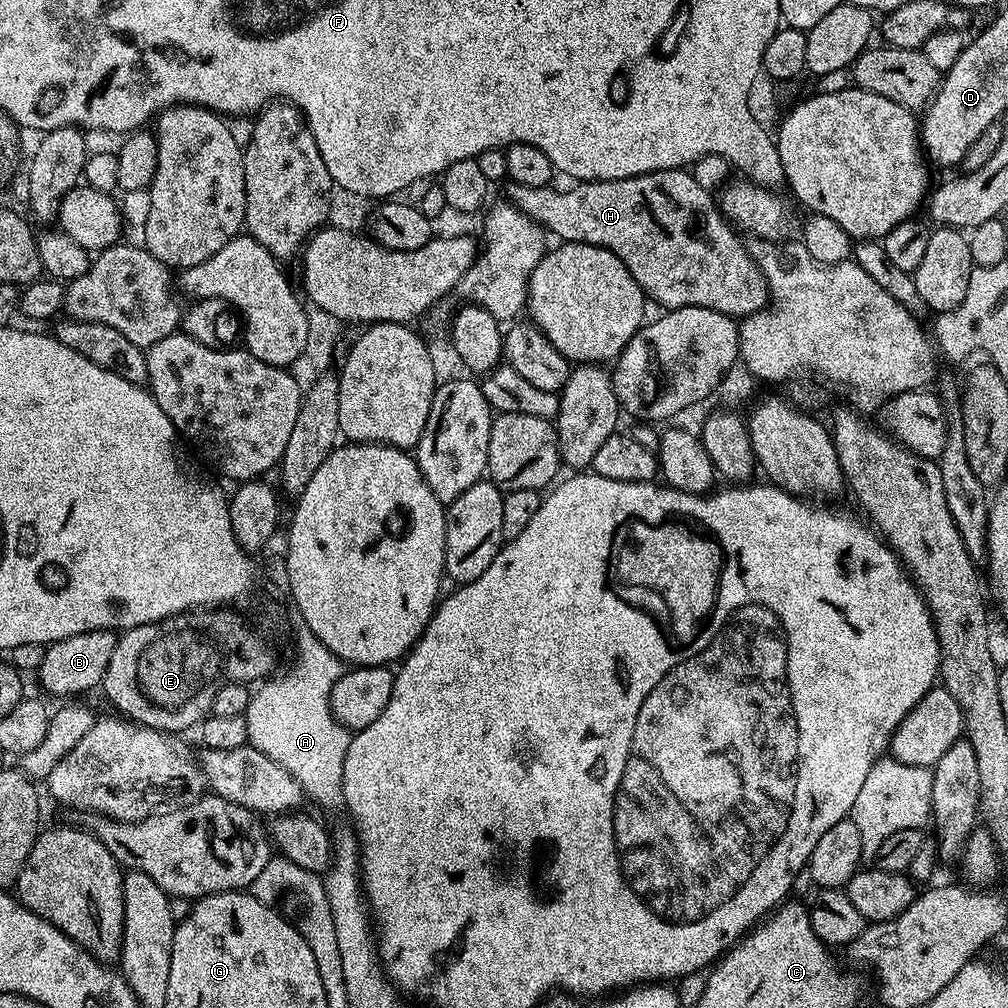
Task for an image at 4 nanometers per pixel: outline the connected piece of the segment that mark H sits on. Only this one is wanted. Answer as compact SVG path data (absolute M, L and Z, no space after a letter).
M671 168L670 170L658 170L650 174L642 174L641 176L631 176L630 178L622 178L621 180L590 180L587 182L576 182L565 192L559 192L556 186L547 188L535 188L534 186L522 186L521 184L513 184L511 182L503 185L507 203L513 204L522 214L526 214L534 223L539 224L545 233L557 236L557 241L567 242L569 244L593 244L599 248L610 250L617 258L624 263L626 270L630 270L630 274L634 278L634 282L638 282L638 286L644 291L645 297L649 301L652 300L656 304L661 304L664 310L680 307L704 307L710 310L721 312L724 315L733 318L743 318L745 316L753 316L756 312L763 312L769 307L770 297L768 295L768 283L766 278L760 272L760 267L756 265L756 259L753 258L747 243L743 244L739 240L737 229L733 225L727 223L718 207L717 201L714 199L713 193L709 189L703 188L699 179L691 171L683 168Z

